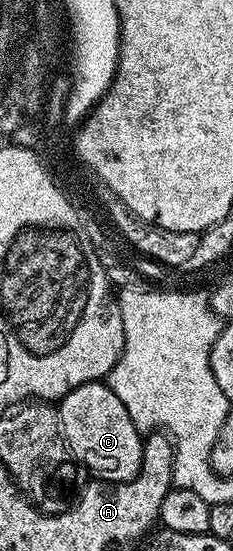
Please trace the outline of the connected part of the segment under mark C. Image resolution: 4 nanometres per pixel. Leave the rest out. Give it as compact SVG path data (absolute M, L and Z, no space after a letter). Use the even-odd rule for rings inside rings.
M93 381L76 387L61 398L57 409L66 447L75 460L83 462L109 484L125 483L138 476L142 466L143 436L108 383Z

